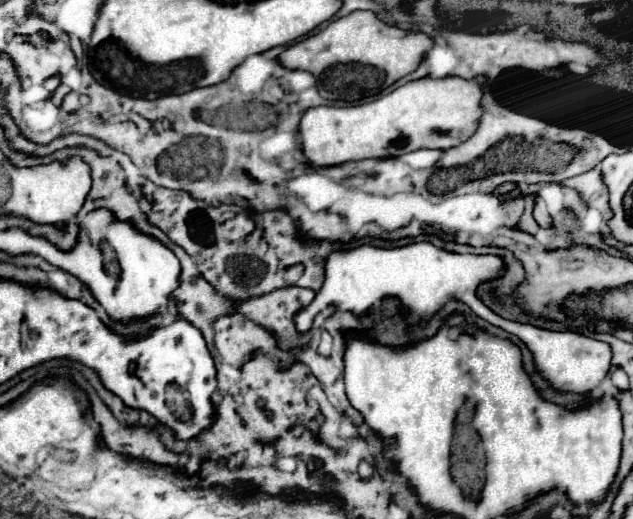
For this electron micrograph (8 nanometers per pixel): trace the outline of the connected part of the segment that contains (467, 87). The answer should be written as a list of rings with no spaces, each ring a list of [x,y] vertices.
[[[424,77],[424,79],[418,79],[418,81],[410,81],[402,87],[396,87],[394,91],[388,93],[388,95],[380,96],[373,101],[359,103],[348,106],[318,106],[310,107],[306,109],[306,113],[302,115],[302,121],[298,125],[298,133],[302,137],[302,153],[308,161],[308,165],[312,167],[328,167],[328,165],[340,165],[340,163],[346,163],[346,161],[360,161],[360,159],[370,159],[370,157],[398,157],[398,155],[404,155],[404,153],[410,153],[410,151],[416,151],[416,149],[450,149],[450,147],[456,147],[460,145],[462,141],[466,141],[474,131],[476,131],[476,125],[478,125],[478,119],[482,115],[482,107],[480,107],[480,99],[482,99],[482,81],[484,77],[476,77],[476,79],[460,79],[460,77],[444,77],[444,79],[430,79],[430,77]]]

